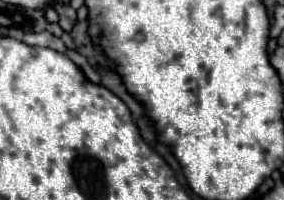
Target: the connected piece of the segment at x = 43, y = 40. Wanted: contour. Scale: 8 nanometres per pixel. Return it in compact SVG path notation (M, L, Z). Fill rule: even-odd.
M49 31L30 32L30 34L24 36L22 41L30 46L49 47L61 53L63 52L63 48L65 48L61 39L55 37Z

